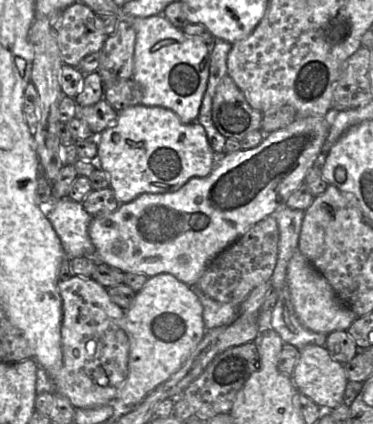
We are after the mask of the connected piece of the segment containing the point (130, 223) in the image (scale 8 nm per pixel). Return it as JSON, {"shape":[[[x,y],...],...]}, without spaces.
{"shape":[[[310,116],[305,118],[297,118],[287,127],[266,134],[263,141],[255,148],[249,150],[242,149],[232,153],[224,153],[223,155],[219,156],[215,167],[207,177],[192,177],[179,190],[174,192],[141,194],[136,199],[128,203],[121,204],[117,210],[109,214],[94,216],[89,224],[88,233],[92,243],[96,248],[97,260],[112,267],[118,268],[124,273],[143,273],[148,278],[161,273],[168,273],[172,274],[178,280],[182,281],[188,286],[196,285],[201,276],[204,274],[209,263],[220,252],[244,235],[254,224],[273,214],[280,206],[285,206],[286,201],[293,191],[295,191],[305,181],[307,174],[312,167],[323,159],[325,154],[323,154],[322,148],[329,132],[330,118],[331,116]]]}

